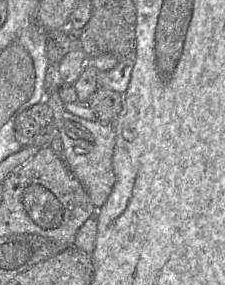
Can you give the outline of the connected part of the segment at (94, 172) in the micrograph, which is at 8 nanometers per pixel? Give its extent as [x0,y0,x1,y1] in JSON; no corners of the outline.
[44,62,116,209]

